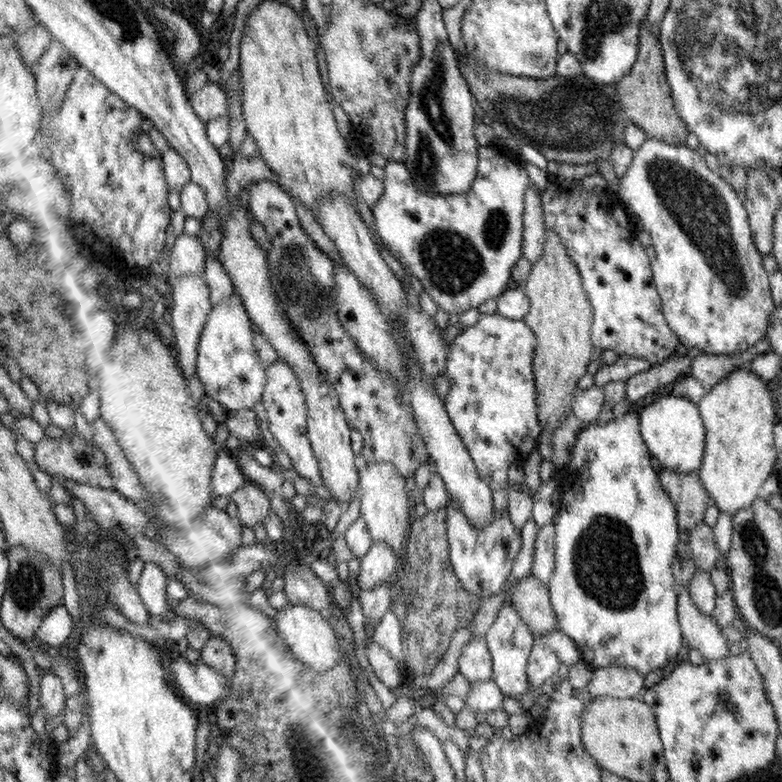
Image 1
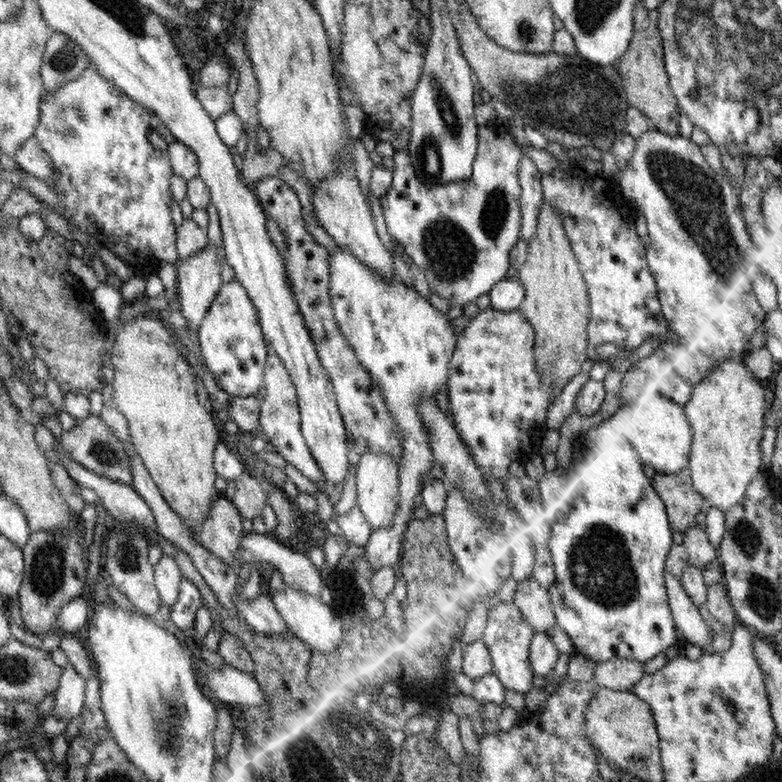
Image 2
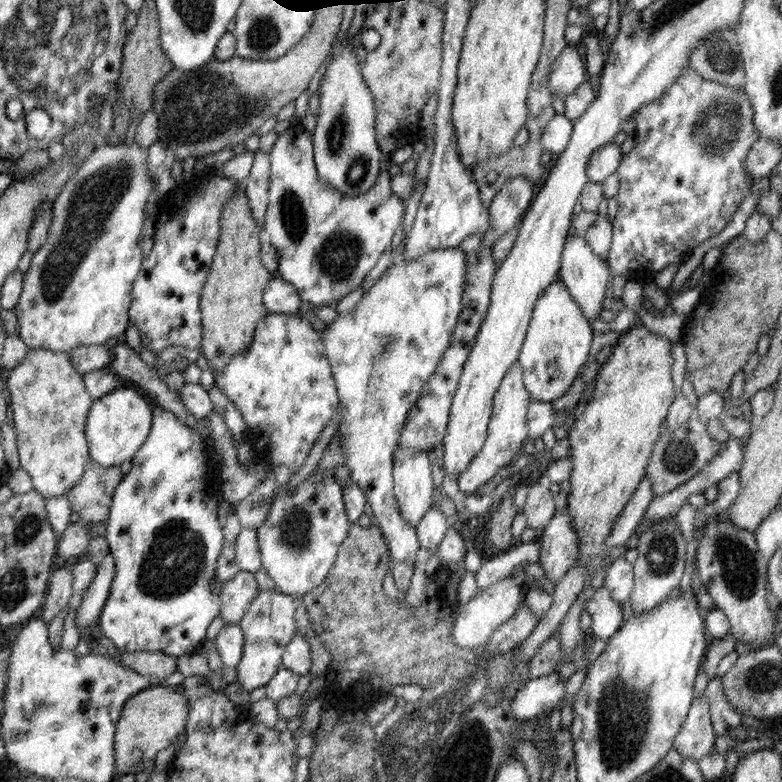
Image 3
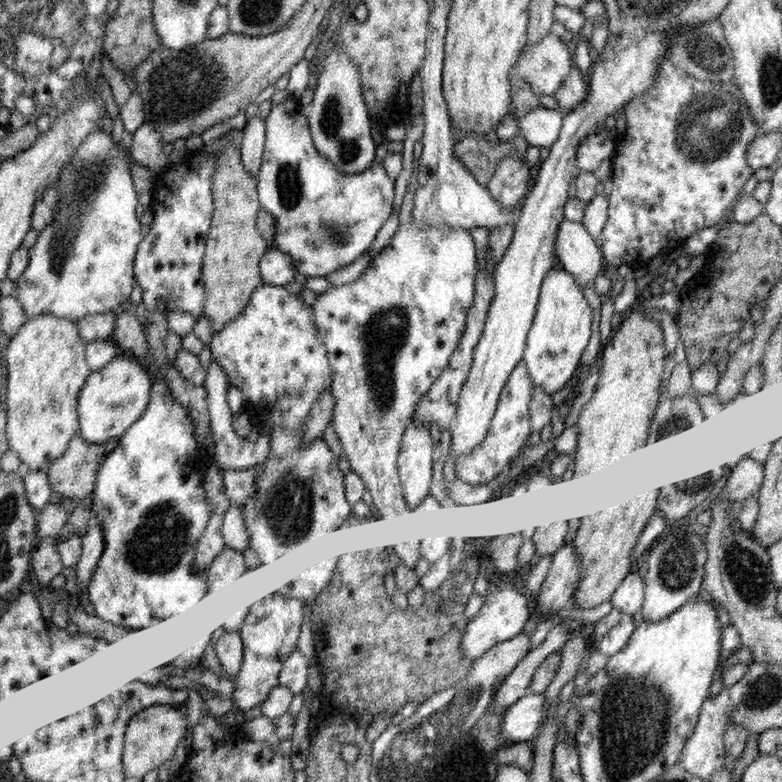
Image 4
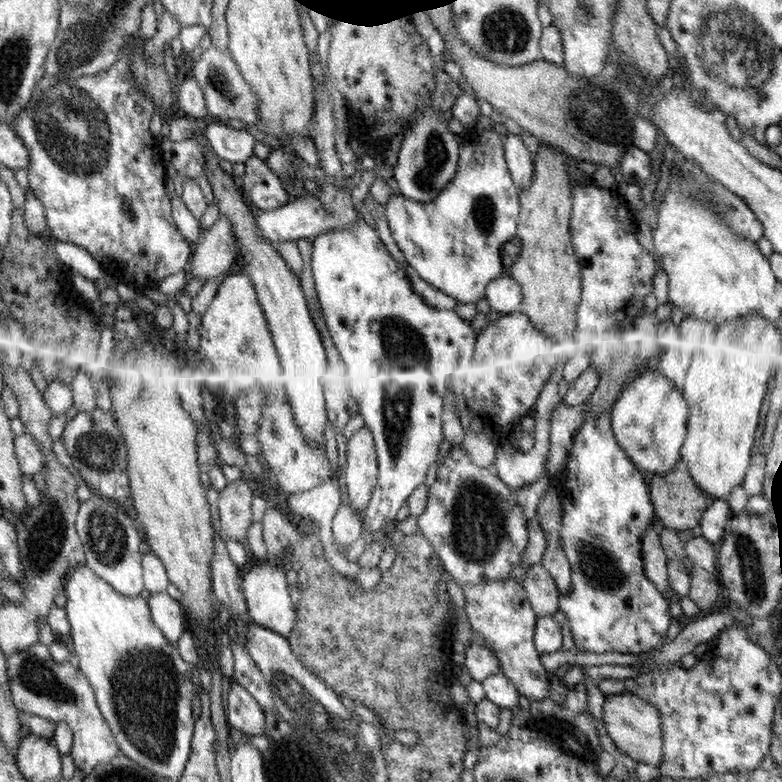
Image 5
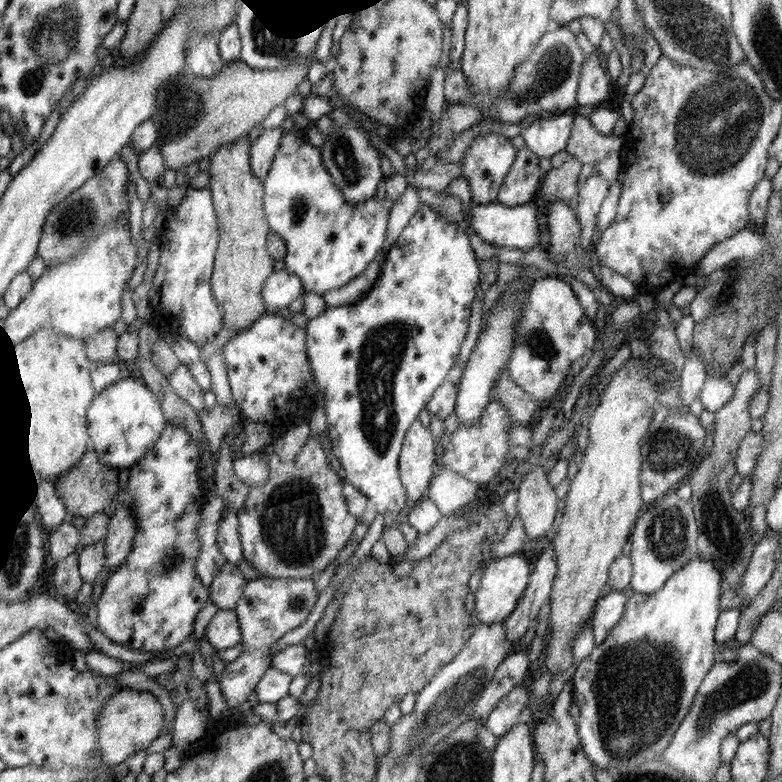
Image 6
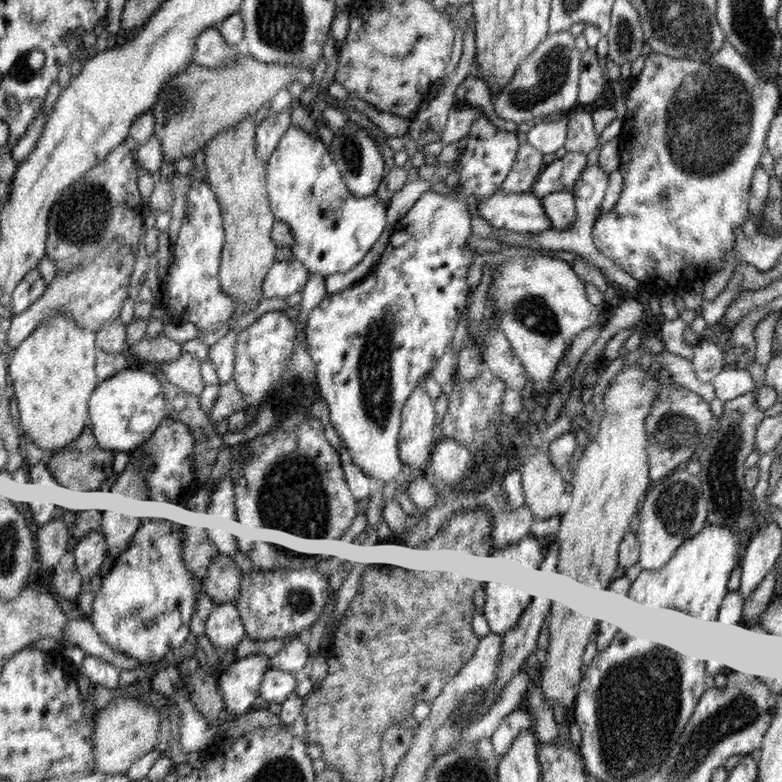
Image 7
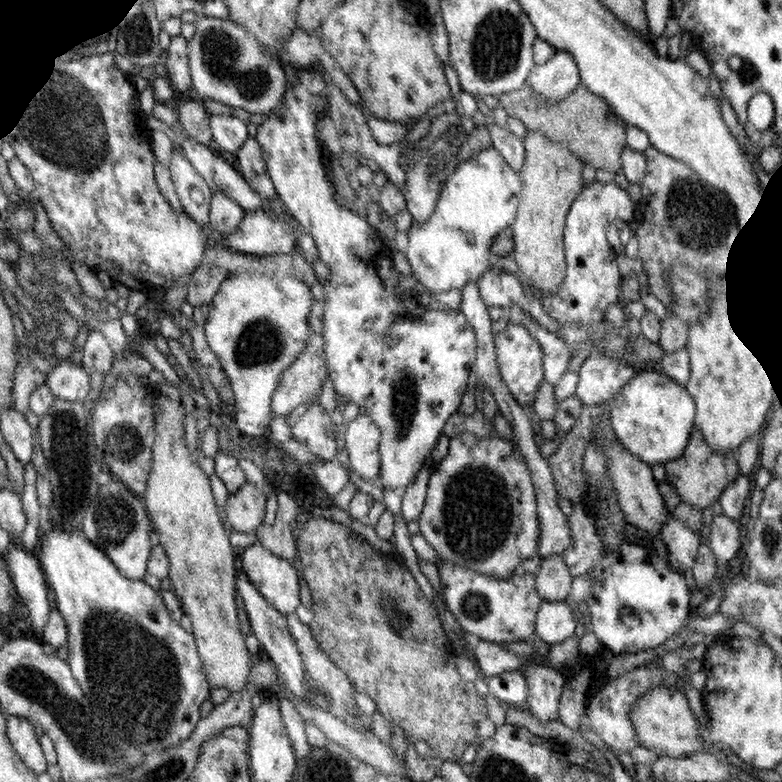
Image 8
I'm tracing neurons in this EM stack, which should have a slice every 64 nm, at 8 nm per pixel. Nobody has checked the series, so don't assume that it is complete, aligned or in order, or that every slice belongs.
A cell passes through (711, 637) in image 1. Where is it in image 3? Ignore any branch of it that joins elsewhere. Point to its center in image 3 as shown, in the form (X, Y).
(93, 601)

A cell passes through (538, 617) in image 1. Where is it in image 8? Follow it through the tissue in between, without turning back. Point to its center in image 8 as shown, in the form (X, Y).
(553, 579)

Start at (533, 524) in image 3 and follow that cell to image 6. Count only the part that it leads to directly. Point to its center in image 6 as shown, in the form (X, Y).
(538, 504)

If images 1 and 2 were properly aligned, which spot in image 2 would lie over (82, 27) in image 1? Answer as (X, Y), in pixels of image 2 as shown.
(84, 26)

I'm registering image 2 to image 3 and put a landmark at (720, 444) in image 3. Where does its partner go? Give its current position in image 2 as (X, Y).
(67, 438)

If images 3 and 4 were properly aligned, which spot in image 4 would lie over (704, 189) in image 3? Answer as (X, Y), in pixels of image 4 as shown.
(694, 183)

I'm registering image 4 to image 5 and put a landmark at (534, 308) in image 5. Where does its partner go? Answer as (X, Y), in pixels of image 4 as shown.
(248, 280)

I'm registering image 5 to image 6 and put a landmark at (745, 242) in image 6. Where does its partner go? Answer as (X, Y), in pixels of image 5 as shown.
(48, 246)

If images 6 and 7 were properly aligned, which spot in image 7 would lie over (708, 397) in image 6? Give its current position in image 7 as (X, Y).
(720, 389)

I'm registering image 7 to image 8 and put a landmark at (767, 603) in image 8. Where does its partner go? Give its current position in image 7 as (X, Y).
(11, 615)

